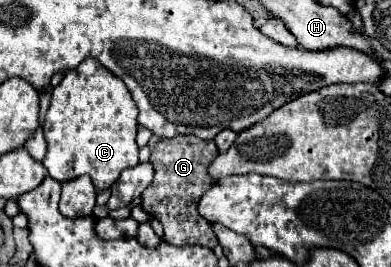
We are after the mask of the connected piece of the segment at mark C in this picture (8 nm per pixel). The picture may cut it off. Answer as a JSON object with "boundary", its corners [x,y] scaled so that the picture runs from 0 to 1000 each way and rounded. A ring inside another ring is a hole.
{"boundary":[[[233,213],[192,258],[176,258],[136,333],[110,498],[120,528],[110,618],[120,648],[156,685],[228,655],[248,708],[279,708],[315,633],[355,610],[345,378],[320,311]]]}

